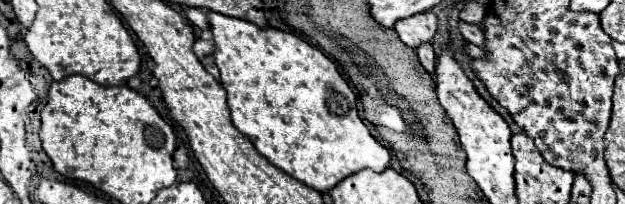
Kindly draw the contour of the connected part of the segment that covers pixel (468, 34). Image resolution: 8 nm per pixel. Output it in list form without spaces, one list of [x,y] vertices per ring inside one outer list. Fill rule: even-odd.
[[[460,20],[458,28],[460,28],[460,34],[464,36],[464,40],[468,40],[468,42],[472,42],[472,44],[476,44],[476,46],[482,46],[484,34],[482,34],[482,30],[480,30],[476,24],[468,24],[468,22],[462,22],[462,20]]]

